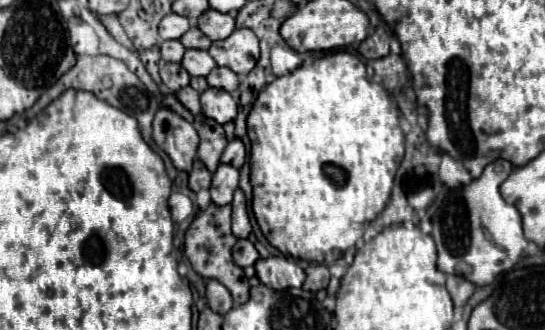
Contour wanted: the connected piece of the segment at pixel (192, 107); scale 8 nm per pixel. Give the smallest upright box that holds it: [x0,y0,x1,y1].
[176,87,200,115]

